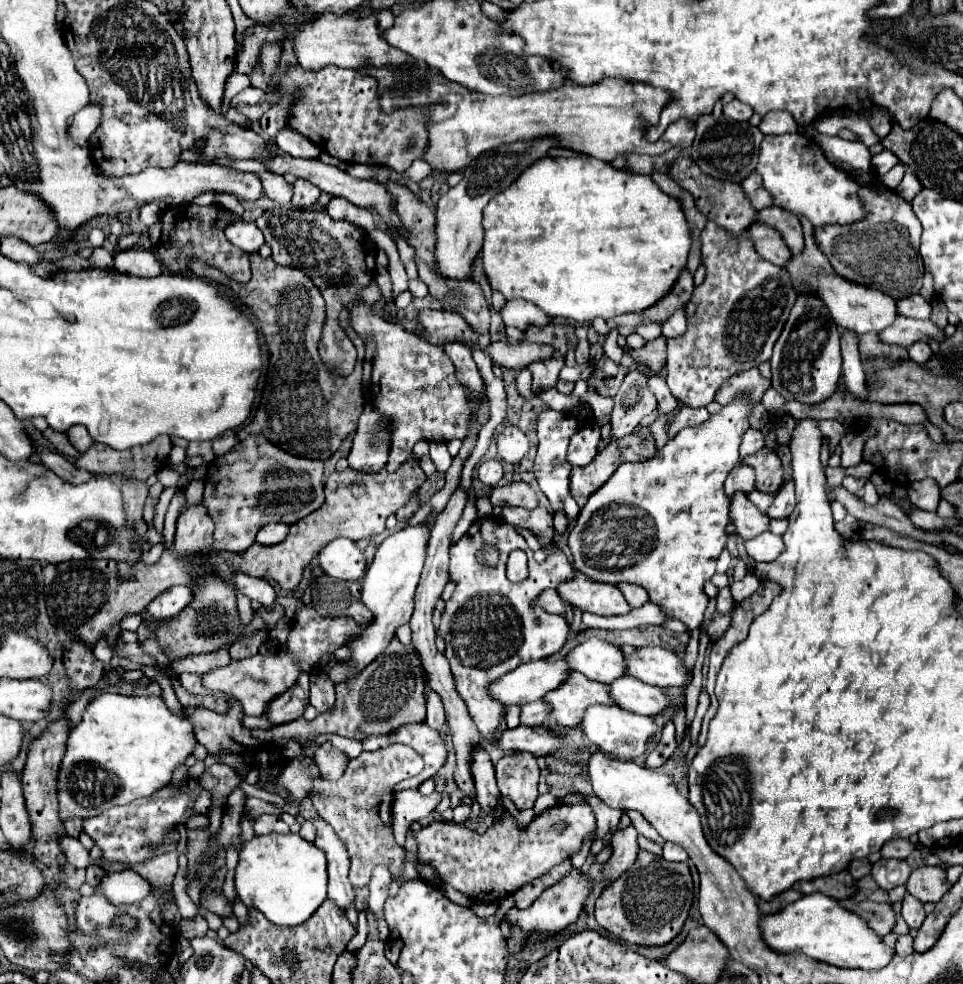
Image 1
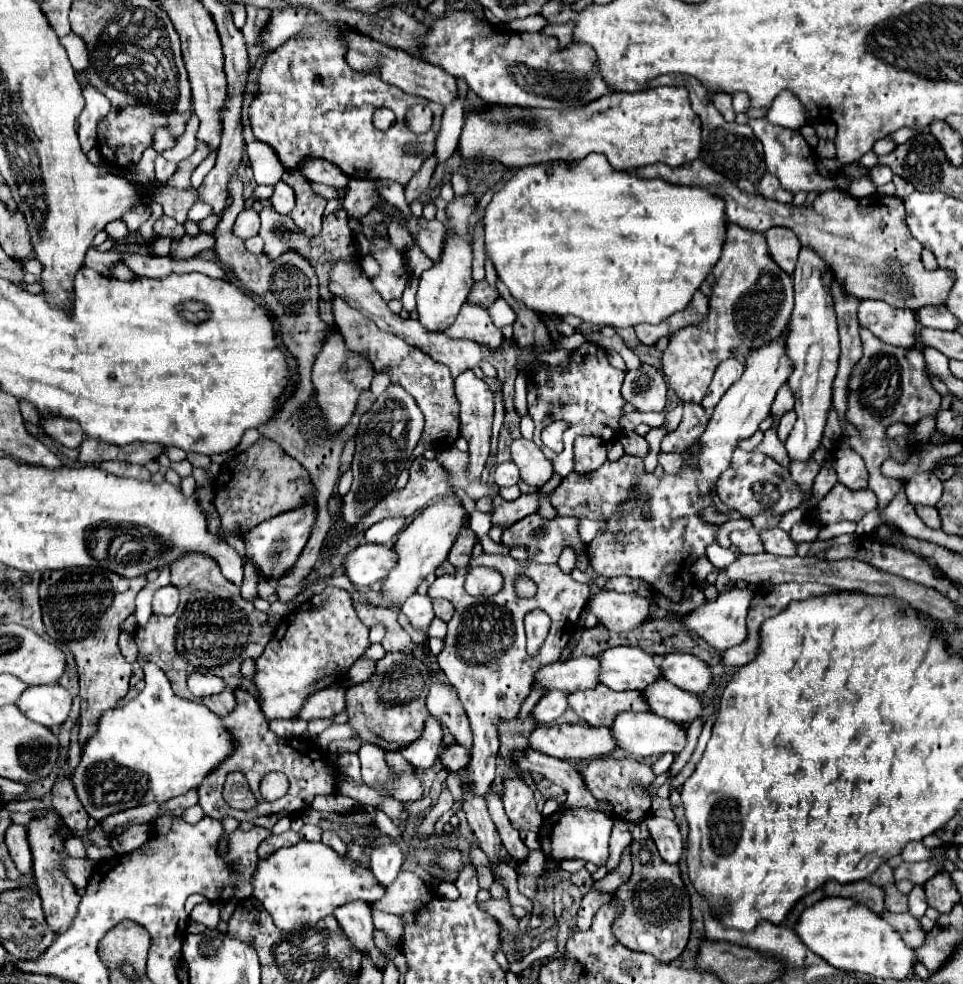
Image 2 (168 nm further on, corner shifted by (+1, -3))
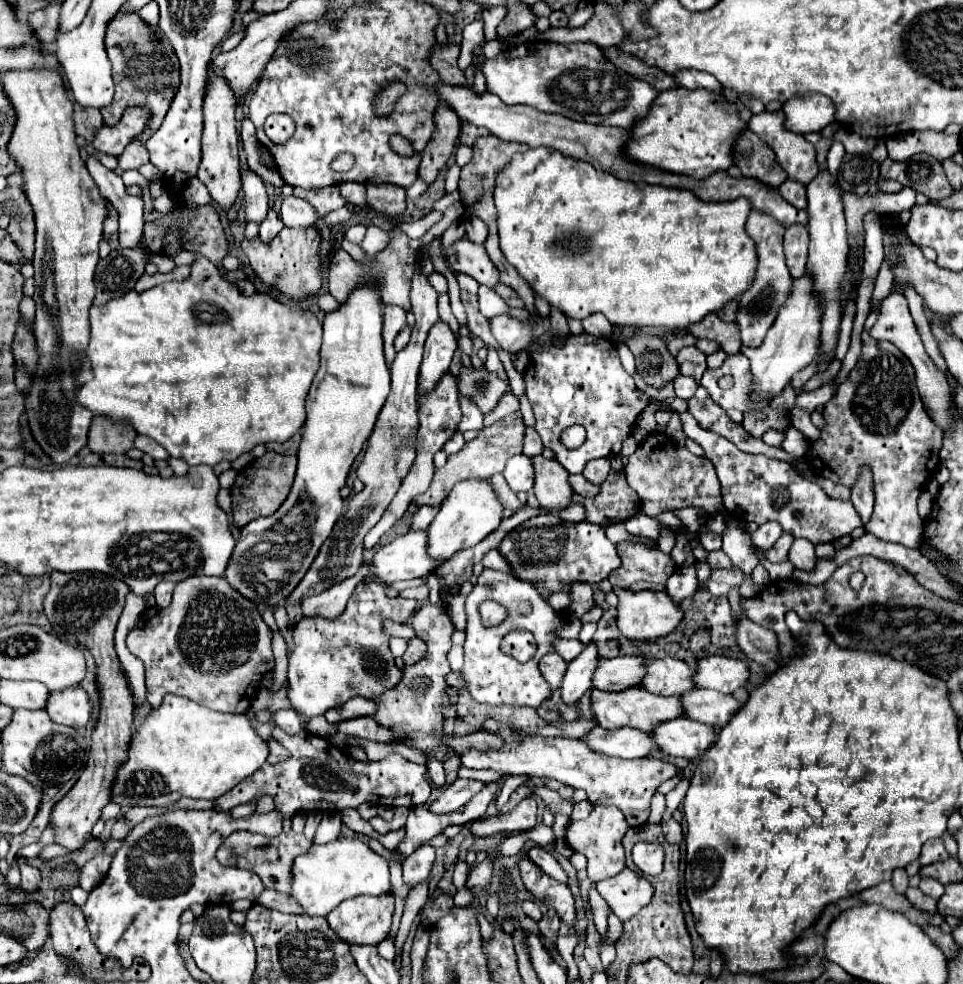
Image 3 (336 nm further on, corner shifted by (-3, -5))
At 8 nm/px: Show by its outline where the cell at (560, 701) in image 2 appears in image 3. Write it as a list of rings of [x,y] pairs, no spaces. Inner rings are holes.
[[[589,643],[583,649],[583,653],[569,663],[561,683],[561,701],[565,705],[573,705],[575,701],[581,699],[581,695],[587,689],[591,689],[591,675],[593,675],[593,669],[597,667],[597,661],[599,661],[597,647]]]

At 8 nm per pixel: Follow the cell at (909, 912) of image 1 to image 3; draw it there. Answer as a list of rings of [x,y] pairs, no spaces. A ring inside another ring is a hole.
[[[921,879],[921,883],[919,883],[919,889],[921,889],[925,895],[929,895],[929,897],[933,897],[933,899],[939,899],[945,887],[943,887],[939,881],[933,881],[933,879]]]

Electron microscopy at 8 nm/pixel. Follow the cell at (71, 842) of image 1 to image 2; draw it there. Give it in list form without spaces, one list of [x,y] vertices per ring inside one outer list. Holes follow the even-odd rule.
[[[71,835],[64,845],[67,855],[71,857],[85,857],[85,845],[77,835]]]

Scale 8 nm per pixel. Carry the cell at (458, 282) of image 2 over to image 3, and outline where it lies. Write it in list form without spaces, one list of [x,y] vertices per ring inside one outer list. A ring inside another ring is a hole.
[[[437,321],[425,341],[425,353],[423,363],[419,371],[419,393],[425,393],[427,389],[433,389],[437,381],[441,379],[441,373],[445,373],[451,365],[453,353],[457,349],[457,339],[449,325],[445,321]]]

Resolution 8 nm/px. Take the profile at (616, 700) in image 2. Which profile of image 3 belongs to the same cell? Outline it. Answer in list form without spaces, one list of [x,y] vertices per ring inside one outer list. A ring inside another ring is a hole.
[[[629,687],[617,693],[609,691],[597,691],[591,693],[591,711],[597,719],[597,723],[605,729],[619,729],[619,727],[633,727],[641,731],[649,731],[657,721],[669,721],[681,715],[681,703],[679,697],[659,697],[653,693],[645,693],[645,689]]]

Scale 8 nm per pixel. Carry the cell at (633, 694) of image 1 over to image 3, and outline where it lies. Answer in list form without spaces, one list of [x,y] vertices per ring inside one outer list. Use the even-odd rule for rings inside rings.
[[[699,687],[681,693],[679,701],[687,719],[719,727],[723,727],[731,719],[731,713],[735,713],[741,707],[741,703],[735,701],[731,695]]]

